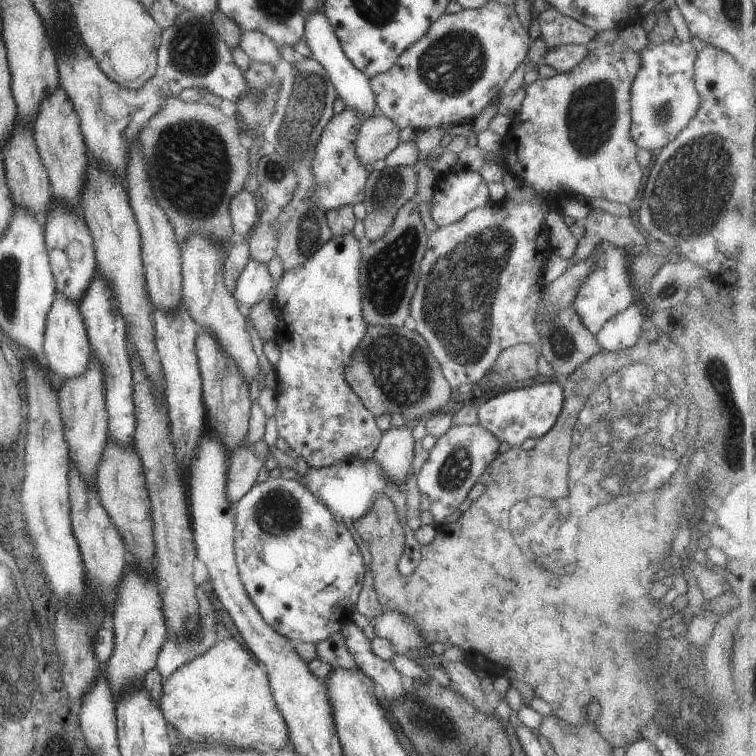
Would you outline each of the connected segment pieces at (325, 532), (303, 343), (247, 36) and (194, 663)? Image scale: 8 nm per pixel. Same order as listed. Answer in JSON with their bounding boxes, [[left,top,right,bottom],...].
[[234,474,368,643],[273,232,382,468],[239,30,281,69],[160,635,289,750]]

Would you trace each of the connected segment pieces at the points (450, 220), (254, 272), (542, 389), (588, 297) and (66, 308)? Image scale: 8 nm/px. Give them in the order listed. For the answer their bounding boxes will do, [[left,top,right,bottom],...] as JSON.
[[430,168,490,224],[233,258,273,310],[477,379,564,446],[571,242,636,334],[43,292,91,380]]

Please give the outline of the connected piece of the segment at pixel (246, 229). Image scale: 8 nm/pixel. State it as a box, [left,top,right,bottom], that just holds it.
[229,188,259,239]

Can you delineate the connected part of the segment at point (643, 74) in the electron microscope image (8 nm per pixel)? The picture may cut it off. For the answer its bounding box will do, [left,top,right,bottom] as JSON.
[631,42,700,153]

